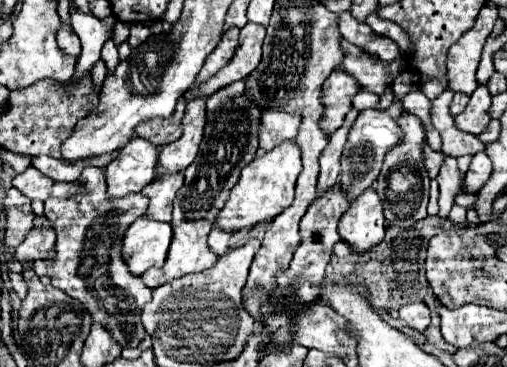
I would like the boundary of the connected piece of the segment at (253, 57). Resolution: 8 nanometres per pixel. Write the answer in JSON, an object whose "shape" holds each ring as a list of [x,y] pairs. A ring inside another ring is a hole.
{"shape":[[[247,22],[247,26],[241,30],[241,38],[239,38],[239,48],[233,56],[233,60],[219,70],[219,74],[215,78],[211,78],[207,84],[201,84],[199,88],[191,88],[185,98],[187,100],[193,100],[195,96],[211,96],[215,94],[219,88],[231,84],[231,82],[237,82],[237,80],[243,80],[247,78],[255,66],[259,64],[261,60],[261,46],[263,46],[263,38],[265,38],[265,26],[261,24],[253,24],[253,22]]]}

